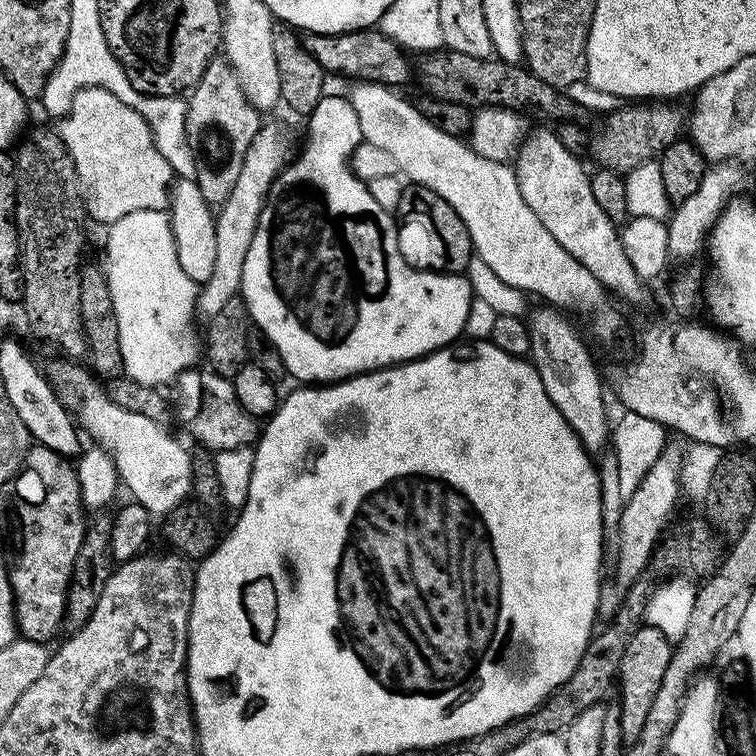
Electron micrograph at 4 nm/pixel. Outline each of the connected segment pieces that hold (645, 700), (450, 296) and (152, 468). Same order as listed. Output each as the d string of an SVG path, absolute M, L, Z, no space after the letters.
M641 625L626 646L626 653L622 656L617 672L617 687L620 688L618 701L621 706L622 738L627 746L638 740L642 725L650 710L650 703L654 700L654 694L662 684L662 677L670 664L672 657L672 642L662 633L658 627Z
M326 94L314 106L314 110L307 117L308 141L304 144L304 153L293 159L277 175L272 188L268 192L268 198L264 203L261 216L257 220L257 228L254 230L250 241L250 248L246 250L246 258L242 267L242 278L239 295L245 306L248 307L248 315L251 323L264 333L268 344L281 355L285 364L285 370L289 377L300 380L296 382L315 382L323 386L329 382L348 380L352 376L360 376L364 372L374 372L381 368L390 368L410 360L419 360L421 356L427 356L447 348L453 342L461 339L466 326L466 314L470 314L474 295L471 284L464 274L445 274L442 272L419 272L406 262L406 258L400 253L398 246L398 224L393 213L382 210L374 198L370 198L370 190L367 183L360 180L352 172L352 152L362 142L360 127L358 126L358 114L354 110L351 99L347 95L332 96Z
M66 362L68 364L56 364L52 368L52 372L50 374L51 383L54 385L56 390L56 395L59 396L60 401L64 403L64 407L68 409L68 411L72 414L73 417L78 421L79 427L81 429L84 428L89 432L90 435L93 436L95 443L97 445L103 446L109 454L112 456L112 461L114 462L114 466L116 467L116 475L122 481L123 487L124 484L126 487L132 491L131 499L135 501L135 503L140 504L147 510L147 512L152 513L153 517L160 518L165 514L172 512L175 510L180 504L185 503L189 499L191 490L192 490L192 457L190 455L189 449L184 449L182 445L179 444L178 441L175 440L174 437L168 436L168 428L163 424L155 424L154 422L150 422L150 418L142 418L142 414L130 414L130 410L122 410L120 406L114 403L111 398L111 395L107 391L104 392L100 387L102 387L101 381L97 379L95 375L87 367L81 366L79 368L79 363L76 362Z

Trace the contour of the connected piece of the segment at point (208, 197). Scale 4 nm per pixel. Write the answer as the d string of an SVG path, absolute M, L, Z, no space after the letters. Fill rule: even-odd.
M224 58L209 60L186 103L186 134L196 162L195 191L202 194L209 206L221 206L230 197L234 182L241 173L242 162L246 159L246 152L261 128L261 113L248 101L236 72Z

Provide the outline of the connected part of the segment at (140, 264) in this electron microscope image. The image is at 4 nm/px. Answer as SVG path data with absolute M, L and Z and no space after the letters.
M151 208L150 210L134 210L132 214L126 214L122 218L118 218L107 229L108 232L108 249L104 252L104 264L102 263L102 271L108 277L108 285L110 286L110 298L114 298L114 314L118 314L118 338L120 339L120 349L122 350L122 362L124 363L124 376L134 382L142 382L153 386L171 385L173 381L179 377L180 373L185 371L196 360L196 348L198 352L198 336L192 332L188 332L188 319L192 315L197 315L197 293L198 286L190 278L186 278L186 274L182 270L182 266L178 266L178 254L176 253L176 240L172 236L172 221L167 211L159 208Z

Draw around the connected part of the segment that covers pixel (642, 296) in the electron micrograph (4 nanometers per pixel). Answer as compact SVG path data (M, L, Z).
M555 131L536 132L525 135L519 152L514 157L514 171L518 190L522 194L522 202L538 214L538 222L550 230L550 235L609 293L612 292L620 300L628 304L644 304L648 300L649 285L630 266L630 258L626 258L626 250L620 241L617 225L606 218L605 212L598 207L594 193L590 190L589 173L584 172L581 157L570 154L562 146Z

